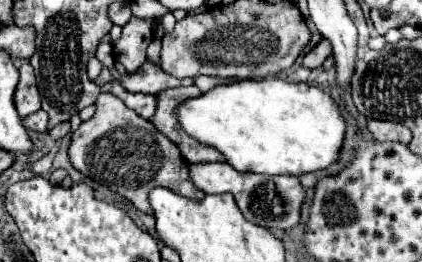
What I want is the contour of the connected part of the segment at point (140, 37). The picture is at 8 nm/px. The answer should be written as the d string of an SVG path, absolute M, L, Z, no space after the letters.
M131 17L129 25L123 27L121 37L113 43L115 59L125 67L125 71L137 71L145 61L145 49L153 39L153 19Z

